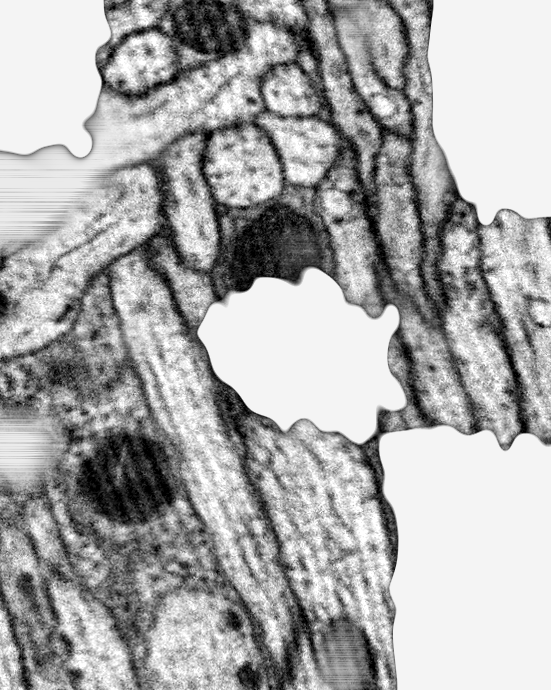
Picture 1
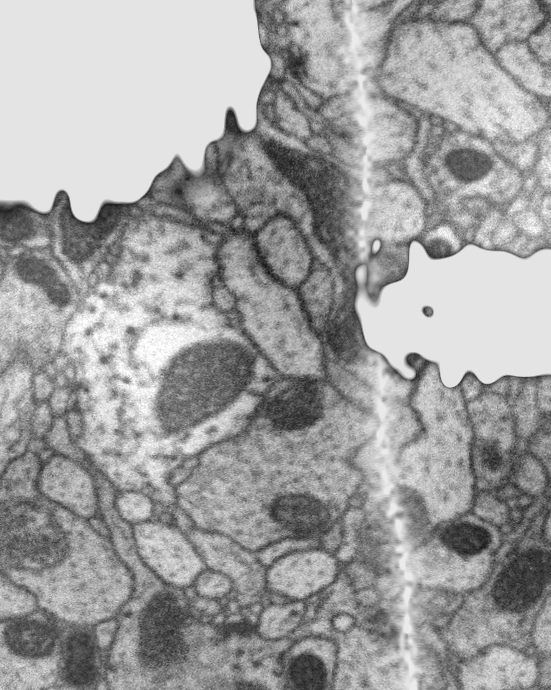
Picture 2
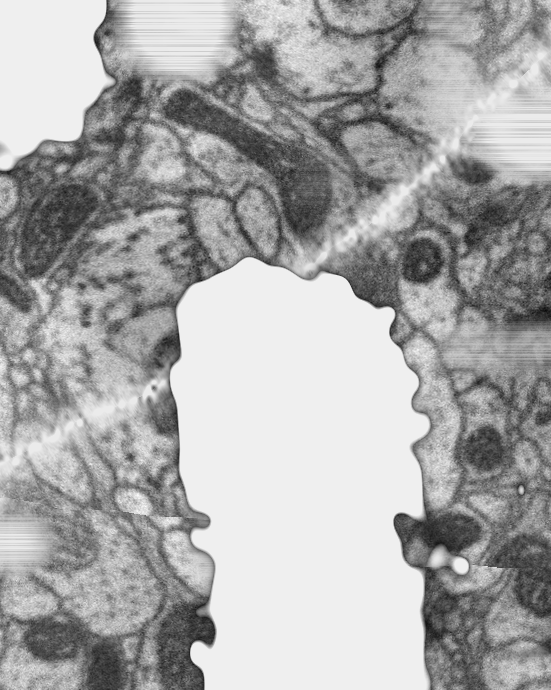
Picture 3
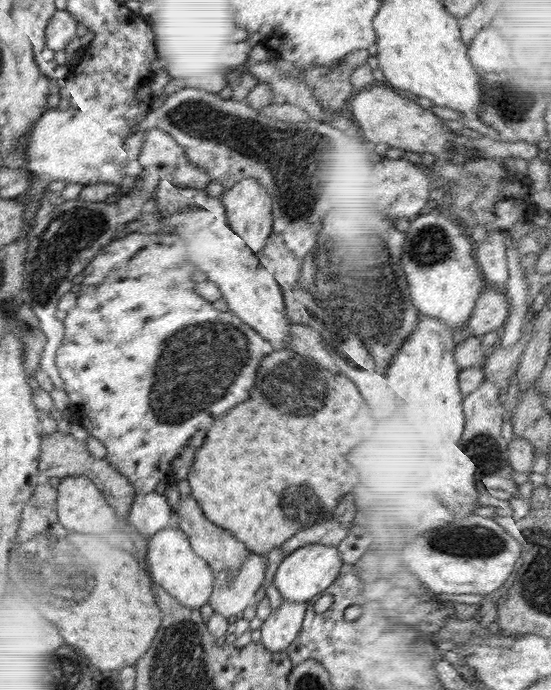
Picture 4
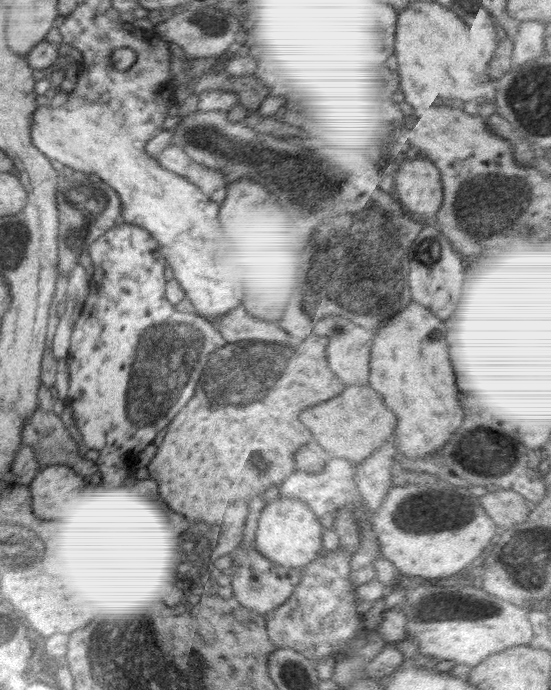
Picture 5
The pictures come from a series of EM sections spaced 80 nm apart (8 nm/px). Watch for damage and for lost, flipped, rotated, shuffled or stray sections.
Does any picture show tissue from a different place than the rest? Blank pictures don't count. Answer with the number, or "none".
1

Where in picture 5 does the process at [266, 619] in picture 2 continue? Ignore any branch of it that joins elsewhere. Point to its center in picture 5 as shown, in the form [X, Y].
[260, 582]

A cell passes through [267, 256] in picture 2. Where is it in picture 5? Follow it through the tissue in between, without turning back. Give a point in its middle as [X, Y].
[247, 213]

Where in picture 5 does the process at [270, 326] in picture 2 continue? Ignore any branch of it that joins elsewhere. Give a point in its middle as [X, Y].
[103, 135]

